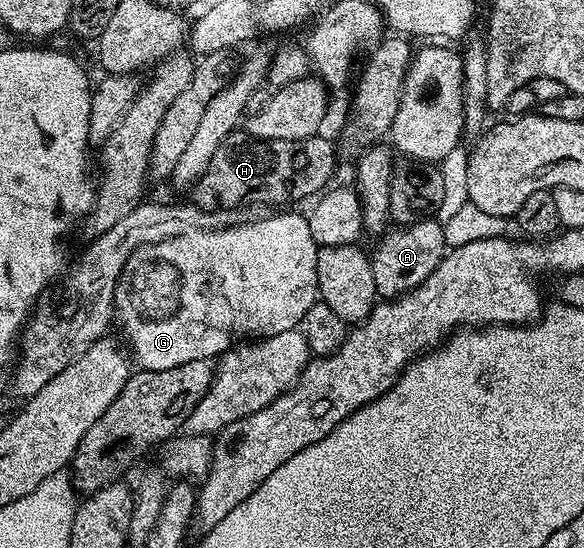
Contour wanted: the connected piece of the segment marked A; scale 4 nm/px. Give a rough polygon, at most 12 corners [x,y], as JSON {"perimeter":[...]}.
{"perimeter":[[439,220],[389,228],[370,255],[377,298],[403,297],[440,265]]}

